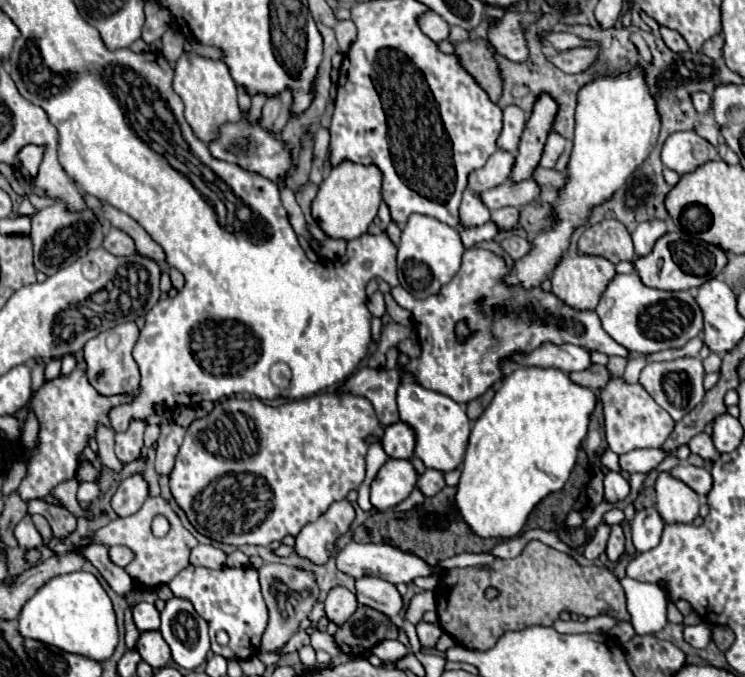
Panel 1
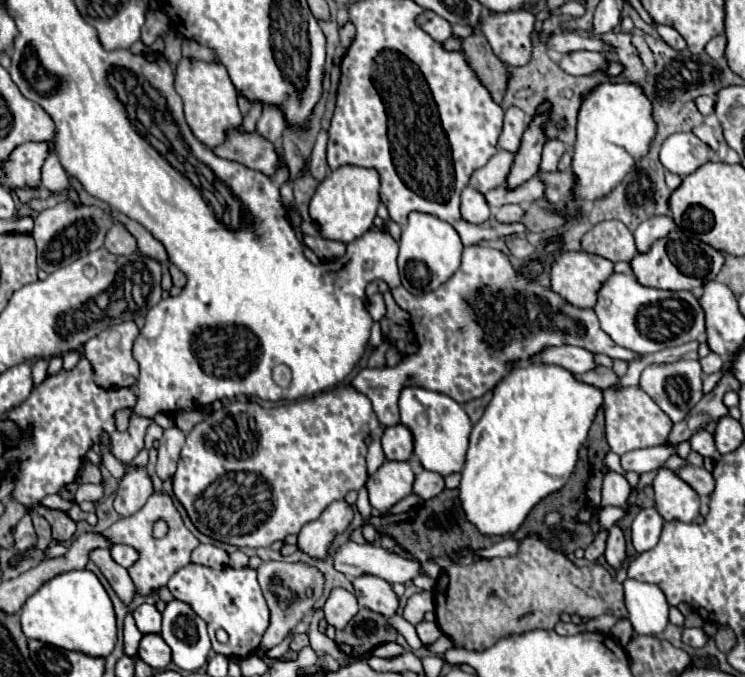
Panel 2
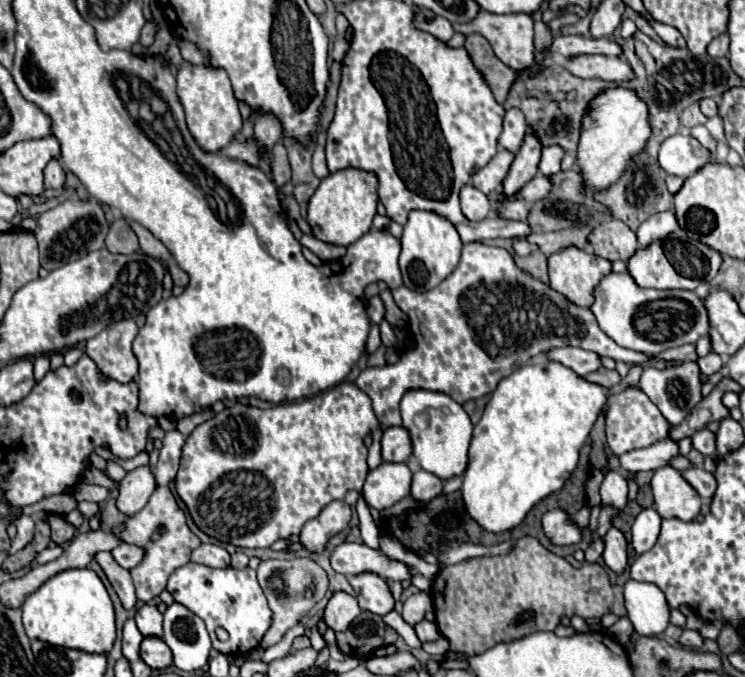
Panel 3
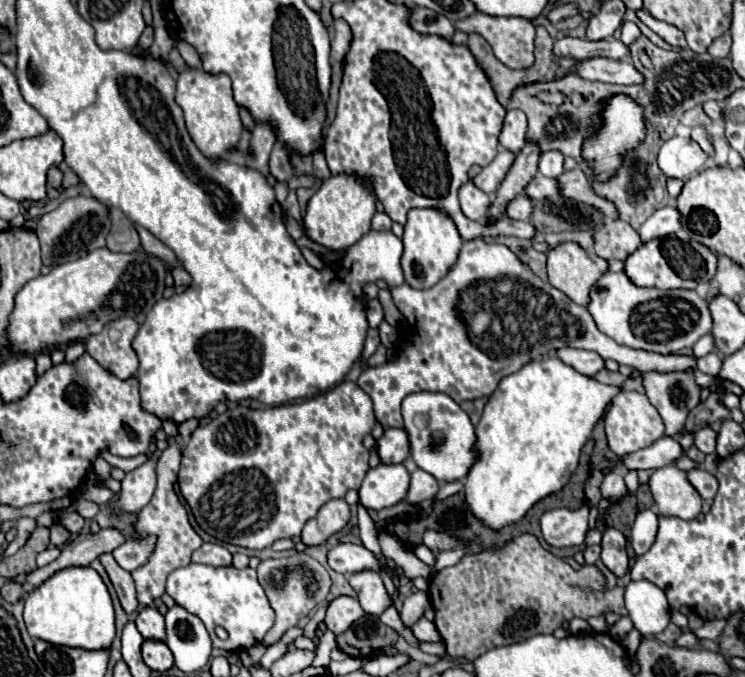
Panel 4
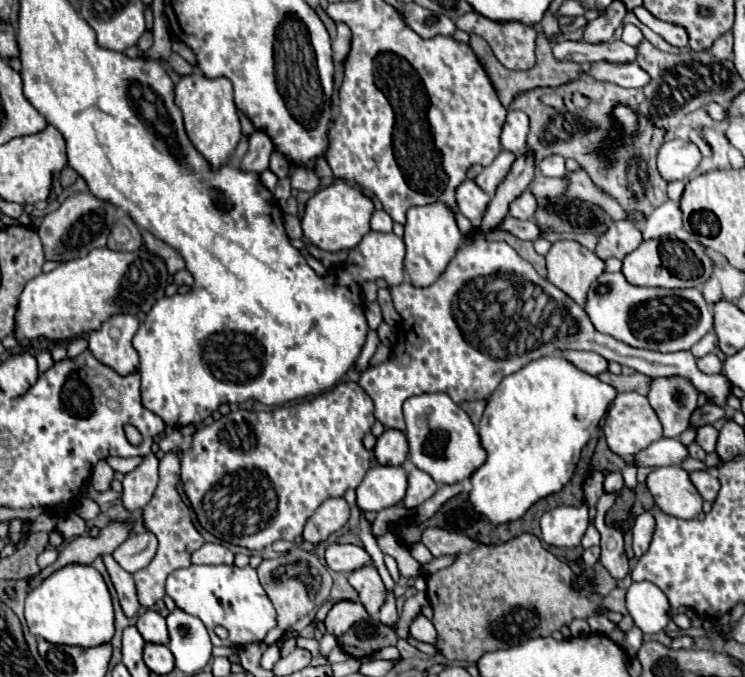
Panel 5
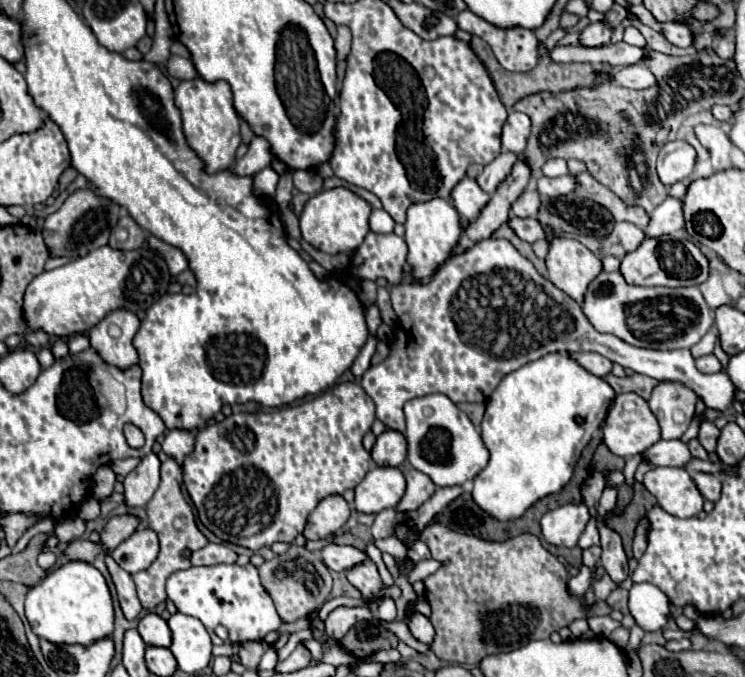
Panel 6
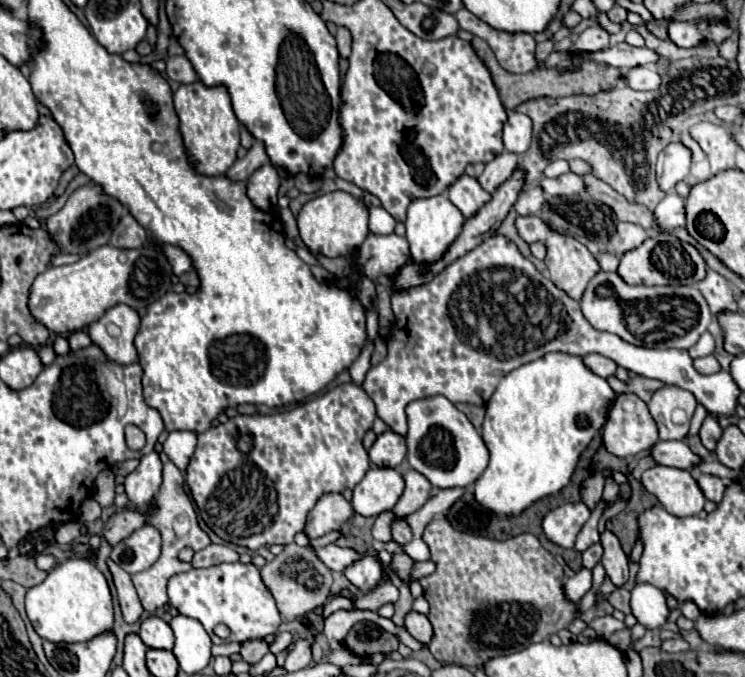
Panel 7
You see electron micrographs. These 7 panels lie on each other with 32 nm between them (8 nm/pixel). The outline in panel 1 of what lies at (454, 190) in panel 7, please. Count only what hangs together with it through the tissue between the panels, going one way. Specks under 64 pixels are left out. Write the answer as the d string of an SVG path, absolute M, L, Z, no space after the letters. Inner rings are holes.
M466 190L464 196L462 196L462 204L460 204L460 222L462 222L462 226L466 226L466 228L482 226L488 220L490 220L490 210L482 204L482 200L476 194Z

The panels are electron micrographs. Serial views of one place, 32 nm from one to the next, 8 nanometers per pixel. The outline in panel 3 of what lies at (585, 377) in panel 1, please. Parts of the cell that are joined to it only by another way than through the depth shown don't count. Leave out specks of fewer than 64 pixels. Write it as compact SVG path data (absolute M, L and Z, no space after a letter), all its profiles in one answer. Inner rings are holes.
M600 366L596 372L590 372L588 376L584 376L584 380L610 388L612 384L618 384L618 382L620 382L620 374L618 374L616 370L608 370L608 368Z

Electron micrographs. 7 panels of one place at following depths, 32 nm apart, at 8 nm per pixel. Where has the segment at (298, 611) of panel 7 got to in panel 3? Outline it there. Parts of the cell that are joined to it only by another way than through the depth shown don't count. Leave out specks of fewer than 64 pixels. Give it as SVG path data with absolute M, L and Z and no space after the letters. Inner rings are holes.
M294 558L294 560L266 560L258 566L258 582L266 594L268 606L272 610L272 624L262 638L262 648L270 648L282 640L282 636L304 618L316 602L320 602L328 588L326 572L308 558Z

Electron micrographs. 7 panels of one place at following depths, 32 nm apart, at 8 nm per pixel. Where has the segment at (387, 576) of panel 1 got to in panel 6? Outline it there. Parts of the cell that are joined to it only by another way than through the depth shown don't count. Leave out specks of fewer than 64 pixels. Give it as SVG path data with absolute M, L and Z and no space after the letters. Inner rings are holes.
M328 544L322 550L322 560L324 564L334 570L334 572L346 572L354 568L356 564L362 564L364 560L370 560L366 552L354 548L354 546L338 546L338 544Z

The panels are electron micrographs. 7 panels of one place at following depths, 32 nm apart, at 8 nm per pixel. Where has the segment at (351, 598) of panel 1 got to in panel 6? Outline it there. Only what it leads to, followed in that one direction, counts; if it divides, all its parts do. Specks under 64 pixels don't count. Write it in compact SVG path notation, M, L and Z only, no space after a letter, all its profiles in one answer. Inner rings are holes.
M338 606L336 610L332 610L326 618L326 634L330 638L334 638L336 642L358 622L358 620L373 620L373 615L366 606Z

